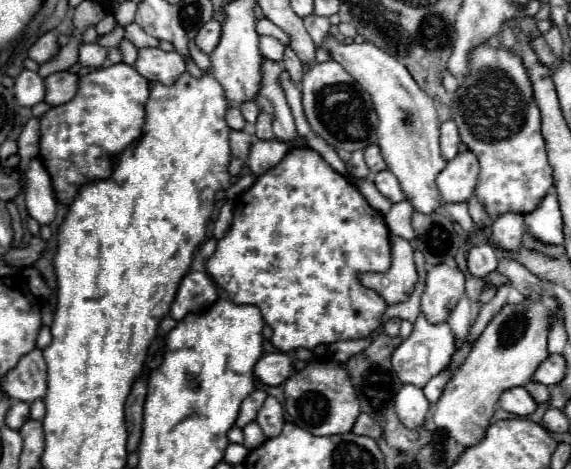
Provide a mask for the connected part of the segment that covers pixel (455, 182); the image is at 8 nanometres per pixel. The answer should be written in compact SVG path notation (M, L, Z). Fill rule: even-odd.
M471 150L459 152L447 162L445 170L439 172L437 188L445 202L465 202L475 190L479 174L479 162Z

